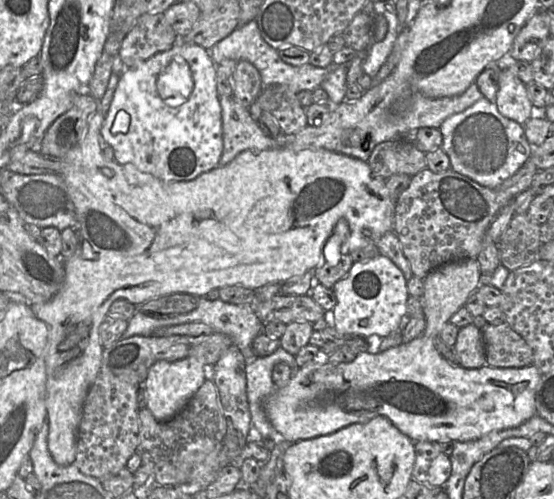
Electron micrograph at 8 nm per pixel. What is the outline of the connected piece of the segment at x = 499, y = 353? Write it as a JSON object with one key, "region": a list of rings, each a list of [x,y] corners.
{"region":[[[506,322],[487,324],[482,330],[486,365],[495,368],[522,368],[533,364],[533,351],[525,339]]]}

